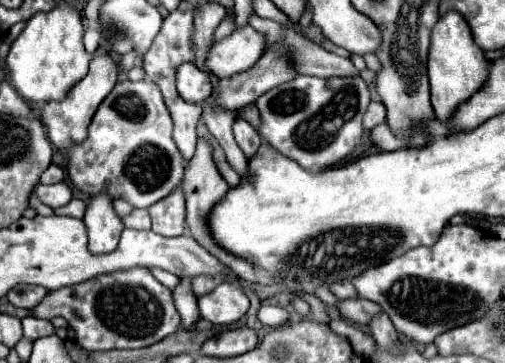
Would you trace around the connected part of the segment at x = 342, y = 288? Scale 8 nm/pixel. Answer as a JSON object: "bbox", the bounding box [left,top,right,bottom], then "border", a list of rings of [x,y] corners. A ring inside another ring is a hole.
{"bbox":[330,281,358,299],"border":[[[340,281],[340,283],[336,283],[336,287],[330,287],[330,291],[332,291],[338,299],[346,299],[346,297],[356,297],[356,295],[358,295],[350,281]]]}

